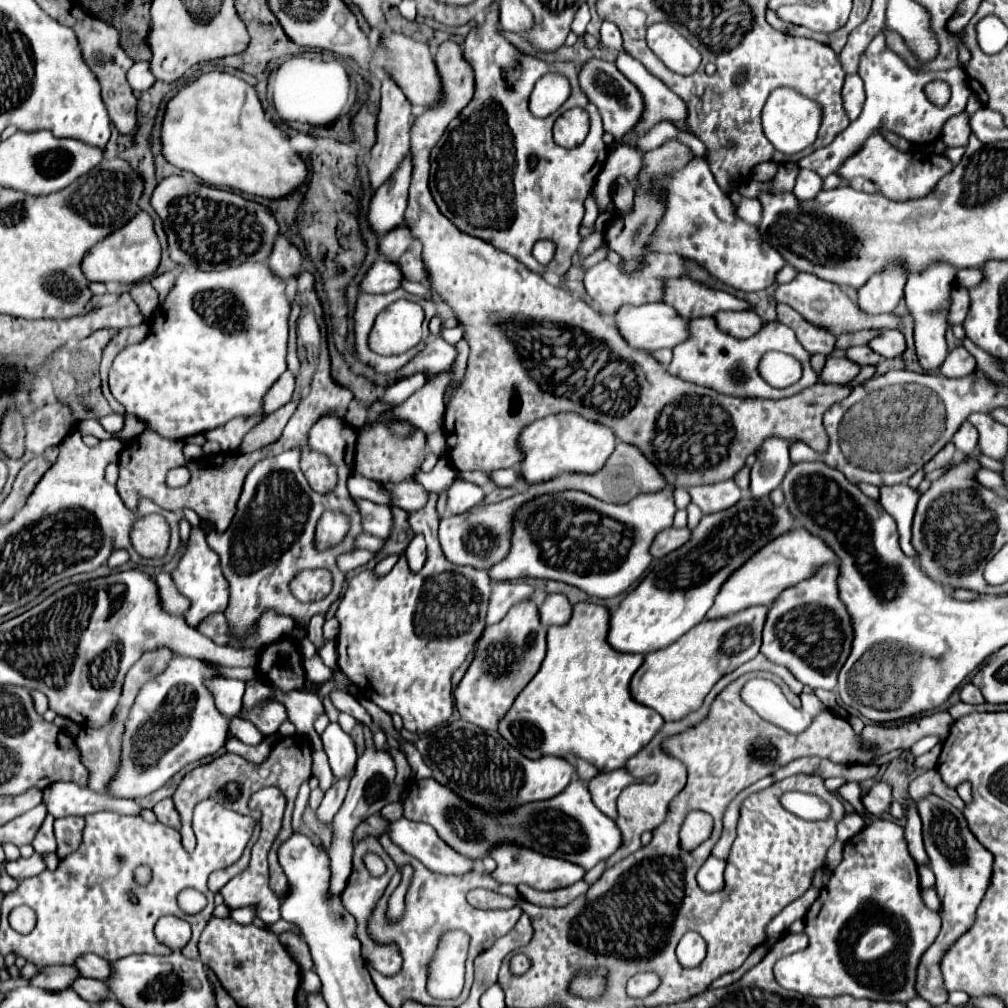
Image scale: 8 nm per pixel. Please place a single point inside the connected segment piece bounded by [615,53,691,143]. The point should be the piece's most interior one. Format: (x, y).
(660, 104)

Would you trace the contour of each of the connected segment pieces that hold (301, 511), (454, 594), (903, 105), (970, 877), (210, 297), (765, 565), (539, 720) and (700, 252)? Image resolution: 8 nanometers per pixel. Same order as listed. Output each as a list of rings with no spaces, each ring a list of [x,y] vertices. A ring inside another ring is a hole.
[[[337,417],[319,419],[319,423],[315,423],[315,427],[309,431],[309,447],[327,453],[333,459],[339,469],[337,487],[327,495],[315,493],[299,469],[299,449],[285,451],[277,457],[267,457],[249,471],[237,513],[229,529],[221,535],[217,531],[207,533],[207,545],[219,555],[221,571],[229,583],[229,603],[227,611],[223,611],[227,623],[231,623],[231,635],[235,635],[235,639],[227,643],[229,647],[243,649],[239,647],[239,639],[243,639],[243,635],[251,635],[251,627],[259,623],[259,615],[263,615],[263,611],[273,609],[279,615],[291,615],[295,623],[309,623],[313,615],[327,613],[331,603],[339,599],[345,583],[345,573],[337,569],[337,557],[351,553],[357,535],[363,531],[359,507],[355,507],[347,491],[347,479],[355,467],[355,441],[357,429],[347,421]],[[327,509],[339,509],[349,515],[351,529],[341,545],[327,551],[317,551],[313,547],[315,525],[321,513]],[[319,567],[327,567],[333,573],[333,591],[323,601],[299,603],[289,591],[289,581],[303,569]]]
[[[431,493],[429,497],[429,503],[425,509],[421,511],[413,511],[409,513],[409,523],[413,527],[415,533],[423,533],[425,535],[425,541],[427,541],[427,563],[425,567],[419,571],[419,573],[411,573],[407,561],[401,557],[393,571],[389,575],[385,575],[383,579],[377,579],[373,573],[369,571],[363,571],[359,573],[357,577],[353,577],[349,581],[349,587],[341,599],[341,607],[337,609],[337,619],[341,623],[341,633],[337,637],[337,653],[339,653],[339,667],[345,675],[349,675],[349,679],[359,685],[359,693],[371,701],[375,701],[381,709],[385,709],[387,713],[397,713],[403,717],[403,723],[405,723],[405,729],[407,731],[413,731],[413,733],[421,734],[431,731],[431,729],[446,724],[451,715],[455,713],[455,701],[453,701],[453,683],[451,683],[451,675],[455,673],[455,669],[459,669],[475,651],[475,643],[479,641],[479,635],[483,633],[485,629],[485,613],[487,613],[487,603],[489,603],[489,595],[491,595],[491,579],[489,579],[489,573],[487,571],[477,571],[473,567],[459,567],[459,565],[453,565],[451,561],[447,561],[447,557],[443,555],[441,547],[439,547],[439,541],[437,541],[437,525],[439,525],[439,515],[437,515],[437,509],[435,509],[435,503],[437,503],[437,493]]]
[[[877,35],[871,45],[865,49],[865,53],[861,55],[861,65],[859,65],[859,75],[865,83],[865,103],[863,103],[863,111],[859,113],[859,117],[855,121],[849,123],[847,129],[843,129],[827,147],[817,149],[815,153],[803,157],[799,161],[799,167],[803,169],[811,169],[817,175],[831,175],[837,173],[839,167],[857,151],[861,151],[863,143],[873,135],[879,133],[881,129],[891,131],[903,139],[907,139],[911,145],[929,145],[935,143],[941,137],[943,131],[943,123],[965,111],[965,103],[967,97],[971,95],[969,83],[967,83],[967,75],[963,69],[953,67],[953,69],[945,69],[945,71],[913,71],[909,65],[903,65],[903,59],[891,51],[885,43],[885,35]],[[931,79],[945,79],[951,85],[951,99],[945,107],[935,107],[927,101],[923,87],[925,83],[929,83]]]
[[[935,795],[921,799],[917,803],[917,807],[919,807],[921,821],[923,821],[925,851],[931,859],[931,869],[937,877],[937,895],[939,897],[943,895],[943,899],[941,899],[943,911],[939,911],[939,915],[943,919],[943,927],[941,927],[939,937],[925,951],[925,955],[919,963],[917,993],[925,1001],[929,1001],[933,1007],[939,1007],[939,1005],[947,1003],[947,989],[943,987],[943,977],[941,977],[941,969],[939,969],[941,959],[955,945],[955,941],[973,927],[977,907],[991,883],[993,855],[975,839],[975,835],[971,833],[971,829],[967,825],[965,815],[957,807],[949,805],[947,801],[943,801]]]
[[[241,263],[235,267],[229,267],[225,271],[181,271],[173,291],[167,295],[167,299],[155,309],[153,313],[153,323],[151,323],[151,333],[137,345],[129,345],[125,347],[117,359],[111,365],[109,371],[109,385],[111,385],[111,393],[115,395],[115,399],[119,403],[125,405],[127,413],[135,413],[141,421],[145,421],[147,429],[157,431],[161,437],[169,437],[169,439],[187,439],[191,435],[203,433],[203,431],[211,431],[215,427],[225,425],[227,421],[231,421],[233,417],[249,417],[249,415],[261,415],[261,401],[263,395],[267,393],[267,389],[285,373],[287,363],[285,363],[285,355],[287,355],[287,335],[289,335],[289,327],[287,327],[287,319],[291,313],[291,301],[285,295],[285,283],[283,279],[279,279],[265,263]]]
[[[795,527],[795,531],[787,531],[787,535],[779,535],[779,539],[767,543],[767,547],[751,555],[751,559],[747,559],[747,563],[743,563],[735,575],[727,577],[727,583],[723,583],[719,589],[719,595],[715,597],[715,603],[711,611],[707,611],[705,619],[721,619],[753,605],[767,605],[777,599],[783,589],[799,583],[799,579],[803,581],[811,577],[815,567],[823,563],[837,563],[837,555],[807,529]]]
[[[577,603],[573,617],[563,627],[549,627],[549,647],[543,665],[535,679],[515,699],[511,711],[499,721],[499,733],[525,757],[541,759],[545,755],[571,759],[583,759],[603,773],[625,767],[625,763],[637,755],[653,735],[663,727],[663,717],[651,707],[639,705],[629,693],[629,681],[641,667],[643,655],[619,653],[607,643],[609,609],[595,603]]]
[[[695,157],[683,171],[671,175],[669,183],[663,181],[661,191],[667,195],[667,213],[657,227],[651,249],[673,251],[685,259],[697,261],[713,277],[741,291],[759,291],[775,283],[775,275],[785,267],[785,259],[759,235],[755,225],[745,223],[737,215],[737,207],[717,185],[709,165]]]

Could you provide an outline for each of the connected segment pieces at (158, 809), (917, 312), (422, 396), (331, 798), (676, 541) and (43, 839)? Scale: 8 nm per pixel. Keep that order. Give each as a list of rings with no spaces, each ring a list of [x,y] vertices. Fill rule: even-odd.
[[[163,799],[161,803],[157,803],[153,807],[157,819],[167,825],[167,827],[173,827],[173,829],[181,829],[181,819],[179,819],[179,813],[175,811],[175,805],[171,799]]]
[[[935,263],[921,273],[913,273],[907,277],[905,285],[905,301],[909,313],[915,319],[915,347],[919,365],[925,371],[937,371],[947,357],[945,329],[947,329],[947,309],[949,309],[949,293],[955,287],[957,269],[947,263]]]
[[[441,371],[433,375],[433,379],[427,381],[423,389],[419,389],[405,403],[395,407],[391,415],[411,421],[413,425],[421,427],[427,435],[439,431],[443,425],[443,411],[445,411],[443,393],[449,381],[451,381],[451,371]]]
[[[349,779],[333,781],[333,787],[325,793],[325,797],[323,797],[323,801],[321,801],[321,805],[319,805],[317,813],[315,813],[319,823],[323,823],[323,825],[331,825],[331,823],[333,823],[335,813],[337,813],[339,807],[343,805],[347,787],[349,787]]]
[[[685,527],[685,529],[667,529],[667,531],[661,531],[653,545],[651,545],[651,555],[655,559],[661,559],[663,555],[669,555],[671,551],[677,551],[679,547],[683,547],[683,543],[687,543],[687,539],[691,537],[691,529]]]
[[[47,815],[41,829],[37,831],[35,839],[33,839],[33,849],[37,853],[55,853],[57,851],[57,843],[55,843],[55,835],[53,835],[53,817]]]

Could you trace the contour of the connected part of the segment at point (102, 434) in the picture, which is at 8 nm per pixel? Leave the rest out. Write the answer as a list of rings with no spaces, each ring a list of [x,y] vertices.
[[[96,419],[81,420],[78,424],[78,430],[85,436],[88,434],[94,435],[99,440],[111,439],[115,433],[109,433],[99,424]]]

